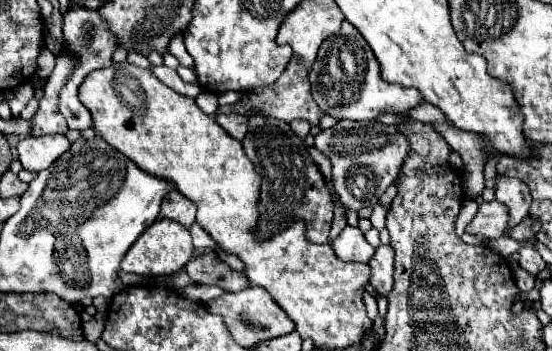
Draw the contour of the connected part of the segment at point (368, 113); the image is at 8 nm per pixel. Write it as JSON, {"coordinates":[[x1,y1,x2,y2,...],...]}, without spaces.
{"coordinates":[[342,21,340,31,320,45,318,57,310,71,310,83,312,97,320,105,320,109,338,119,370,121,380,113,406,113,422,103,422,97,414,87,402,87,382,81,378,61,370,45,348,21]]}

